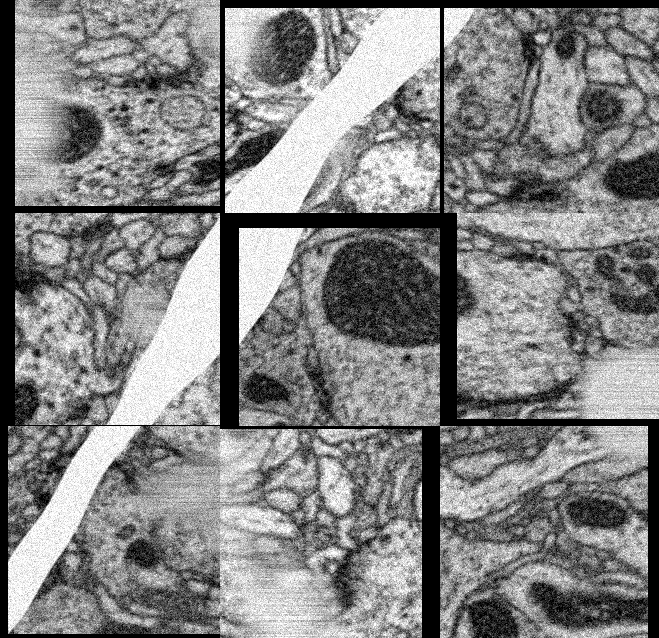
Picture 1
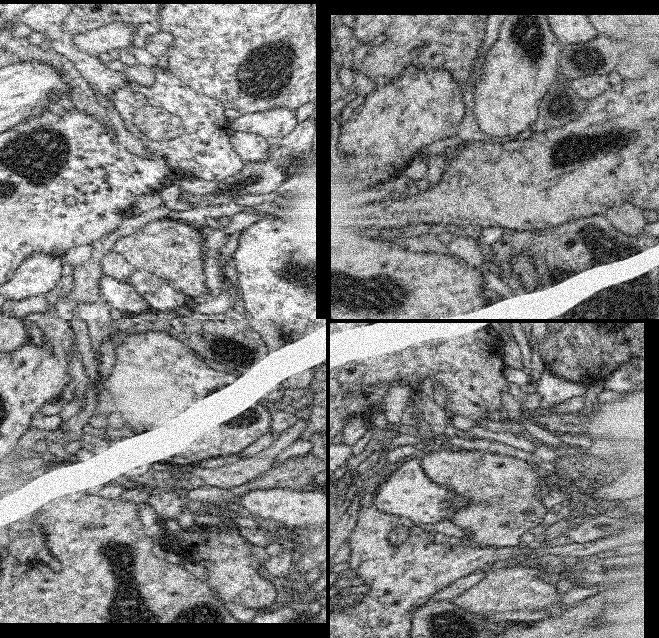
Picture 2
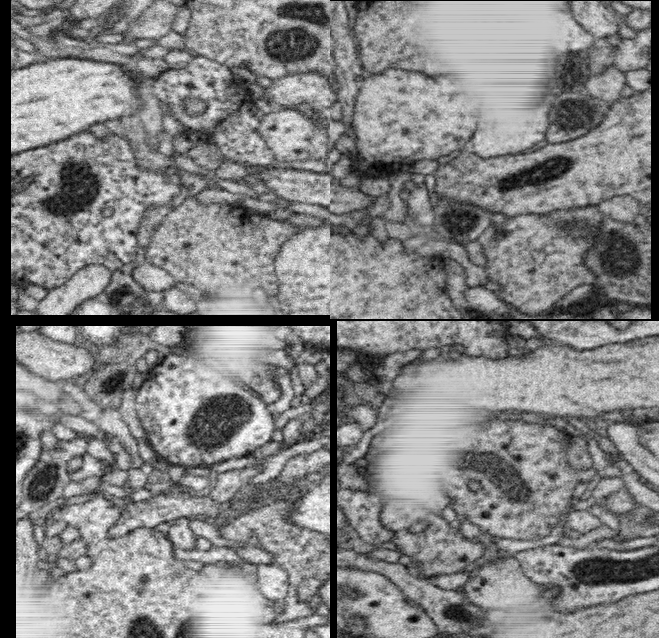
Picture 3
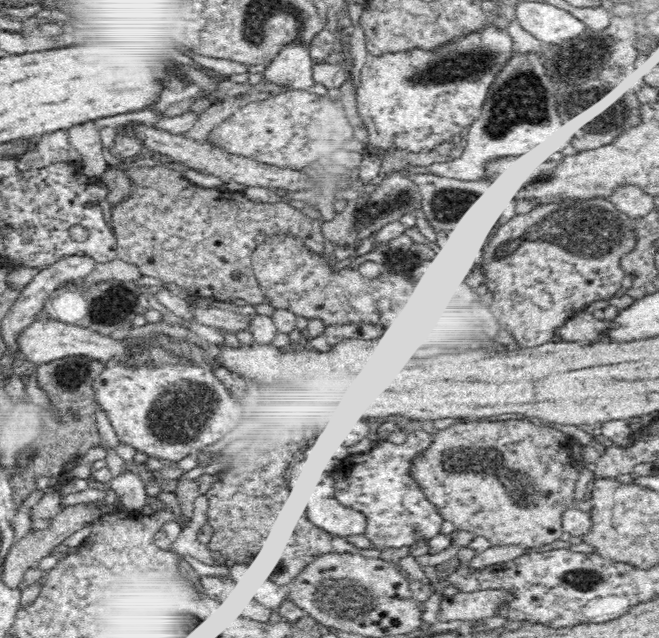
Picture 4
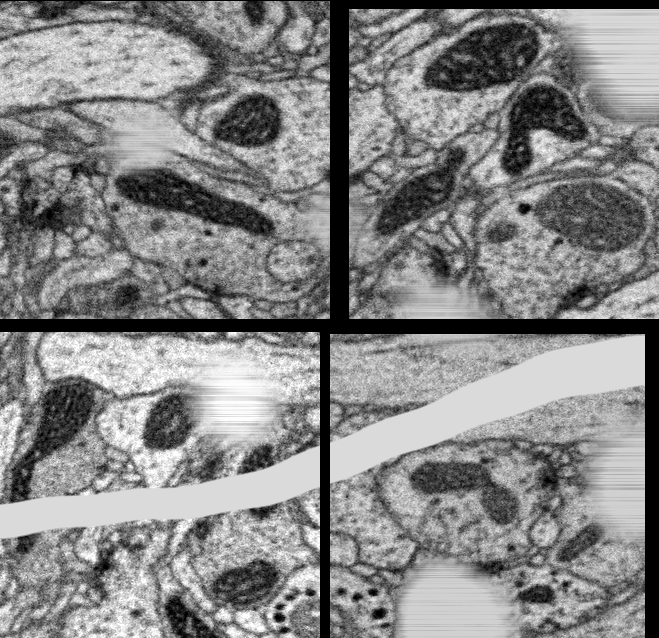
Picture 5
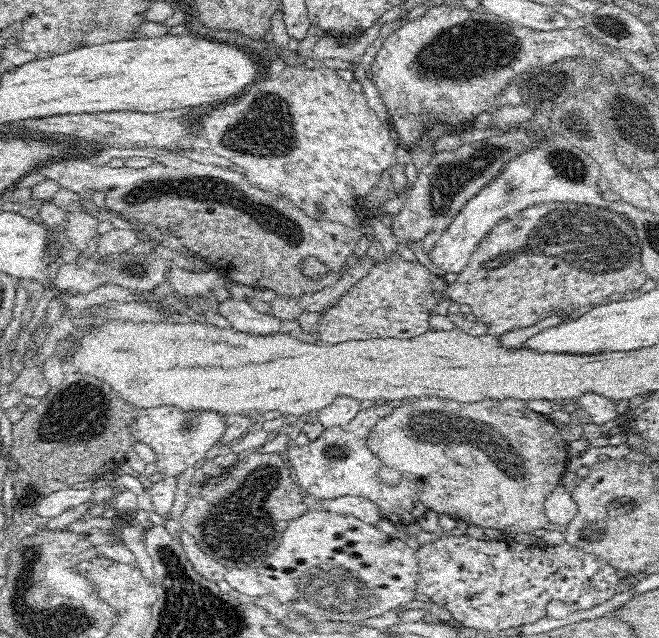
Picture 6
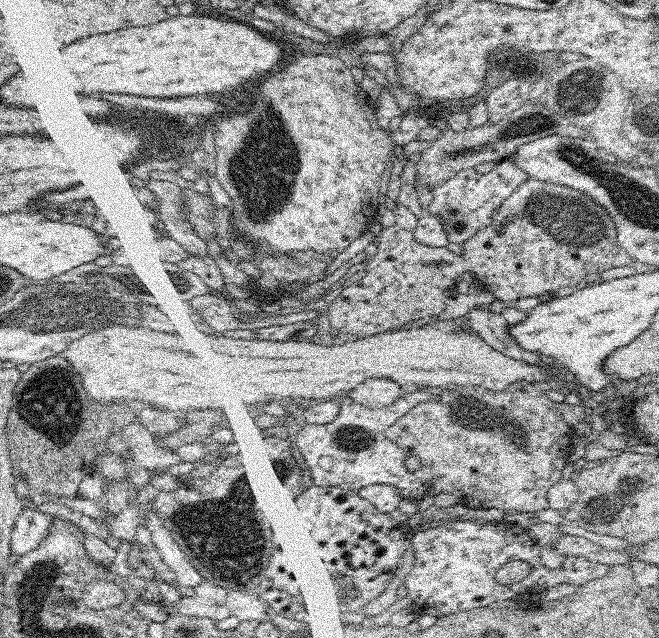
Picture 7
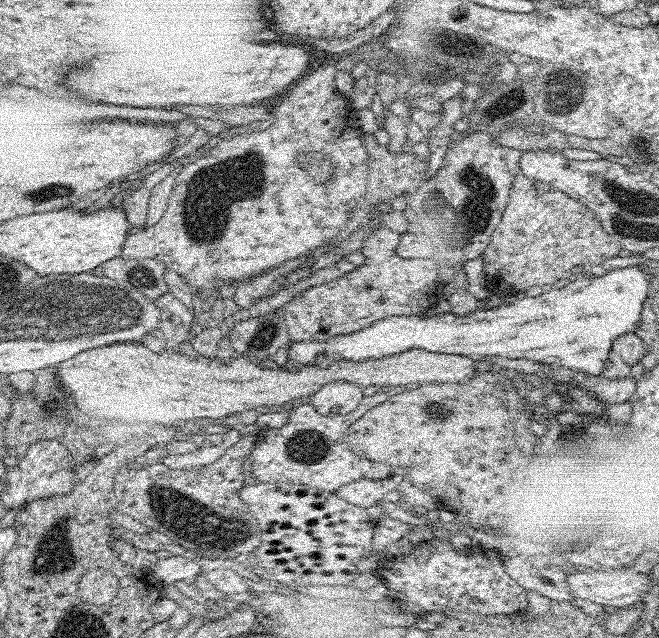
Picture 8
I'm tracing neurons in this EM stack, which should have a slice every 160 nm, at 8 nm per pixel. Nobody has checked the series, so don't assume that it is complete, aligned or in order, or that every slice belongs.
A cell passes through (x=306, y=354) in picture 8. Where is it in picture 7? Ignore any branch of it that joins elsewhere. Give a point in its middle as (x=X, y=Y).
(x=575, y=332)

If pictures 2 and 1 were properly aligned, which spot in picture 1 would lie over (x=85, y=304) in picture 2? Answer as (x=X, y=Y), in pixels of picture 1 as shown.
(x=103, y=281)

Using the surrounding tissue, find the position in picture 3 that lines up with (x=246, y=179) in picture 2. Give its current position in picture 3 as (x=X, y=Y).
(x=278, y=164)

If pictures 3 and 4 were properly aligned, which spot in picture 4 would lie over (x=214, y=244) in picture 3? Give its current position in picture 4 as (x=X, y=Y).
(x=190, y=237)

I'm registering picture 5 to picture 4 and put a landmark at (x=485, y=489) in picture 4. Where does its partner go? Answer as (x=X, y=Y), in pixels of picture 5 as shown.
(x=465, y=512)

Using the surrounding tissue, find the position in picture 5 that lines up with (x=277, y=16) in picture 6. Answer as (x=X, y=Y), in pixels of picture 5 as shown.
(x=268, y=9)

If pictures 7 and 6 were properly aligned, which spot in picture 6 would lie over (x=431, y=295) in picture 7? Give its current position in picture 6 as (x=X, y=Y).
(x=416, y=312)

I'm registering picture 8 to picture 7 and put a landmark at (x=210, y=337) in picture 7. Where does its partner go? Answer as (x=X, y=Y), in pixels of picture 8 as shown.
(x=173, y=341)

